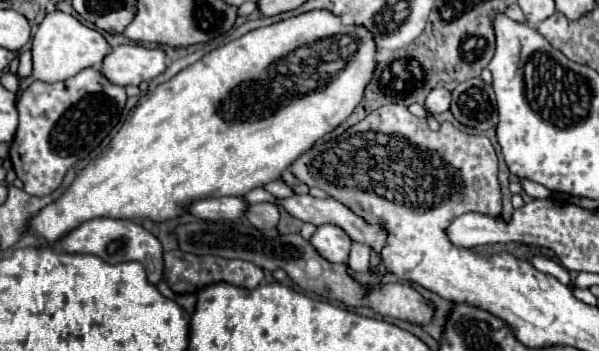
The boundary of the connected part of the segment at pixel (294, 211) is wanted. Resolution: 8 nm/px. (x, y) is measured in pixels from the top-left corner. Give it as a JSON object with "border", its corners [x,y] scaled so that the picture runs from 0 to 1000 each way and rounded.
{"border":[[[491,553],[484,564],[461,564],[461,587],[471,587],[487,621],[504,632],[518,632],[524,644],[558,638],[568,644],[591,689],[608,689],[628,718],[634,718],[644,661],[638,644],[618,644],[601,615],[594,615],[584,593],[571,587],[571,575],[558,564],[524,564],[518,553]]]}

